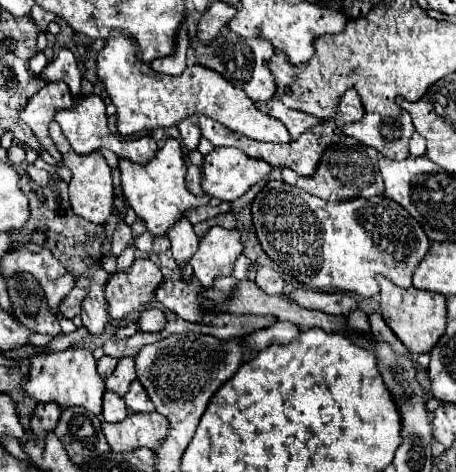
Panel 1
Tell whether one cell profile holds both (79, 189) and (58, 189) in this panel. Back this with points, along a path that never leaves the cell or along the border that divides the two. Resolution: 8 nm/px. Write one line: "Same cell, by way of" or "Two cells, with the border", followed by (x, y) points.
Two cells, with the border (69, 184), (69, 203), (72, 207), (72, 210), (78, 216), (81, 216), (82, 218), (85, 218), (87, 221), (93, 222), (94, 224), (105, 224)

